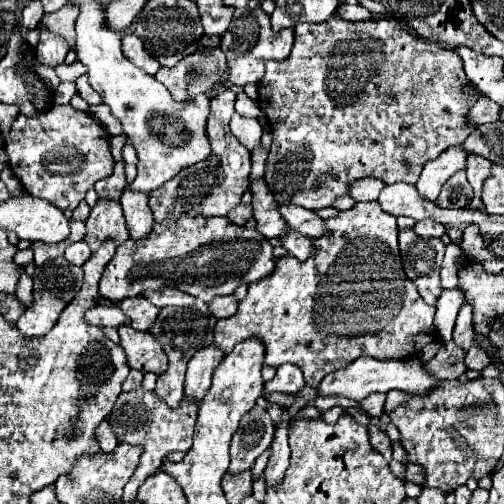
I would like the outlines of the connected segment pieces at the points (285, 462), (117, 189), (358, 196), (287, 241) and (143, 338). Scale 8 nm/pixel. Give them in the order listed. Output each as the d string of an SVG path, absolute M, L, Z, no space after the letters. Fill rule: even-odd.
M285 409L285 413L281 415L281 425L275 431L269 463L267 463L265 473L263 473L267 487L277 487L283 481L285 471L289 467L289 445L287 445L287 423L289 423L289 419L291 417L289 417L289 413Z
M115 163L113 175L109 175L107 179L101 179L95 183L95 191L99 199L111 199L111 201L119 201L123 195L123 189L127 187L125 183L125 163Z
M369 177L369 179L361 179L361 181L353 183L349 195L355 201L375 201L379 197L379 191L381 189L383 189L383 183L379 179Z
M289 229L285 231L285 235L281 235L281 241L283 241L283 247L293 255L297 257L299 261L307 261L309 259L309 253L313 251L313 239Z
M119 325L119 339L121 349L127 355L127 363L131 369L137 369L141 373L163 373L167 367L167 355L163 353L163 347L153 339L153 335L135 331L131 325Z

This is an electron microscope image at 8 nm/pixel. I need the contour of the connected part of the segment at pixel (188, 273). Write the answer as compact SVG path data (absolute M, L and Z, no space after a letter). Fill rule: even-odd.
M187 215L179 221L167 219L165 223L155 223L147 239L127 239L117 247L103 271L99 295L111 301L123 301L143 291L173 287L211 303L219 295L233 295L239 285L251 285L271 275L275 269L275 255L269 239L255 229L235 225L229 229L229 225L233 223L219 217L189 219Z

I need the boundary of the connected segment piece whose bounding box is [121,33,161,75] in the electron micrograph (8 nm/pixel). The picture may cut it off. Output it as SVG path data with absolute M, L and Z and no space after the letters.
M123 33L121 39L123 39L123 51L129 57L129 61L135 63L139 69L147 71L149 75L155 75L161 65L157 63L157 59L153 59L151 55L147 55L141 39L135 33Z

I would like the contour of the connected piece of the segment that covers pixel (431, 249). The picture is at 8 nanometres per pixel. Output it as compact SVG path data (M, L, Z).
M413 231L399 233L399 249L403 259L403 269L409 281L415 283L419 295L427 305L437 305L443 291L441 287L441 261L445 245L441 239L421 239Z

